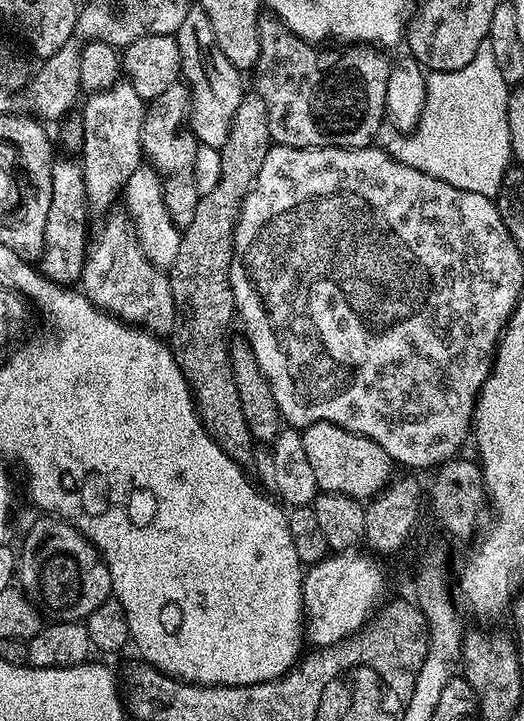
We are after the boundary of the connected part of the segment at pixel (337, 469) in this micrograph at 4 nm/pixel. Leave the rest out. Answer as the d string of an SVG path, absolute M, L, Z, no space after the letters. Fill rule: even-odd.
M328 420L309 424L301 431L300 437L306 446L306 456L310 458L310 466L314 469L314 478L318 478L321 492L337 492L367 502L393 479L393 460L388 457L386 450L382 450L382 446L378 446L378 442L370 438L339 428Z

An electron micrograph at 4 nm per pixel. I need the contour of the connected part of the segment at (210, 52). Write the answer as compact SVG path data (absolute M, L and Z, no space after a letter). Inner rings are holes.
M198 6L189 7L182 26L175 32L175 38L180 50L182 80L192 94L192 133L200 144L215 148L226 146L232 133L232 119L238 110L238 102L242 102L246 91L246 85L240 81L241 69L234 67L230 58L222 54L218 38L214 38L214 29L210 26L210 18L206 18L206 10Z

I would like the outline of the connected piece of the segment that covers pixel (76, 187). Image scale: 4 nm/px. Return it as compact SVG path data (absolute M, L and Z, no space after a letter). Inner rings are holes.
M57 159L51 168L52 200L46 217L44 230L43 254L38 266L44 276L56 283L72 286L79 281L84 260L88 257L90 231L88 232L88 216L90 209L86 198L86 182L84 170L79 163L72 160Z

